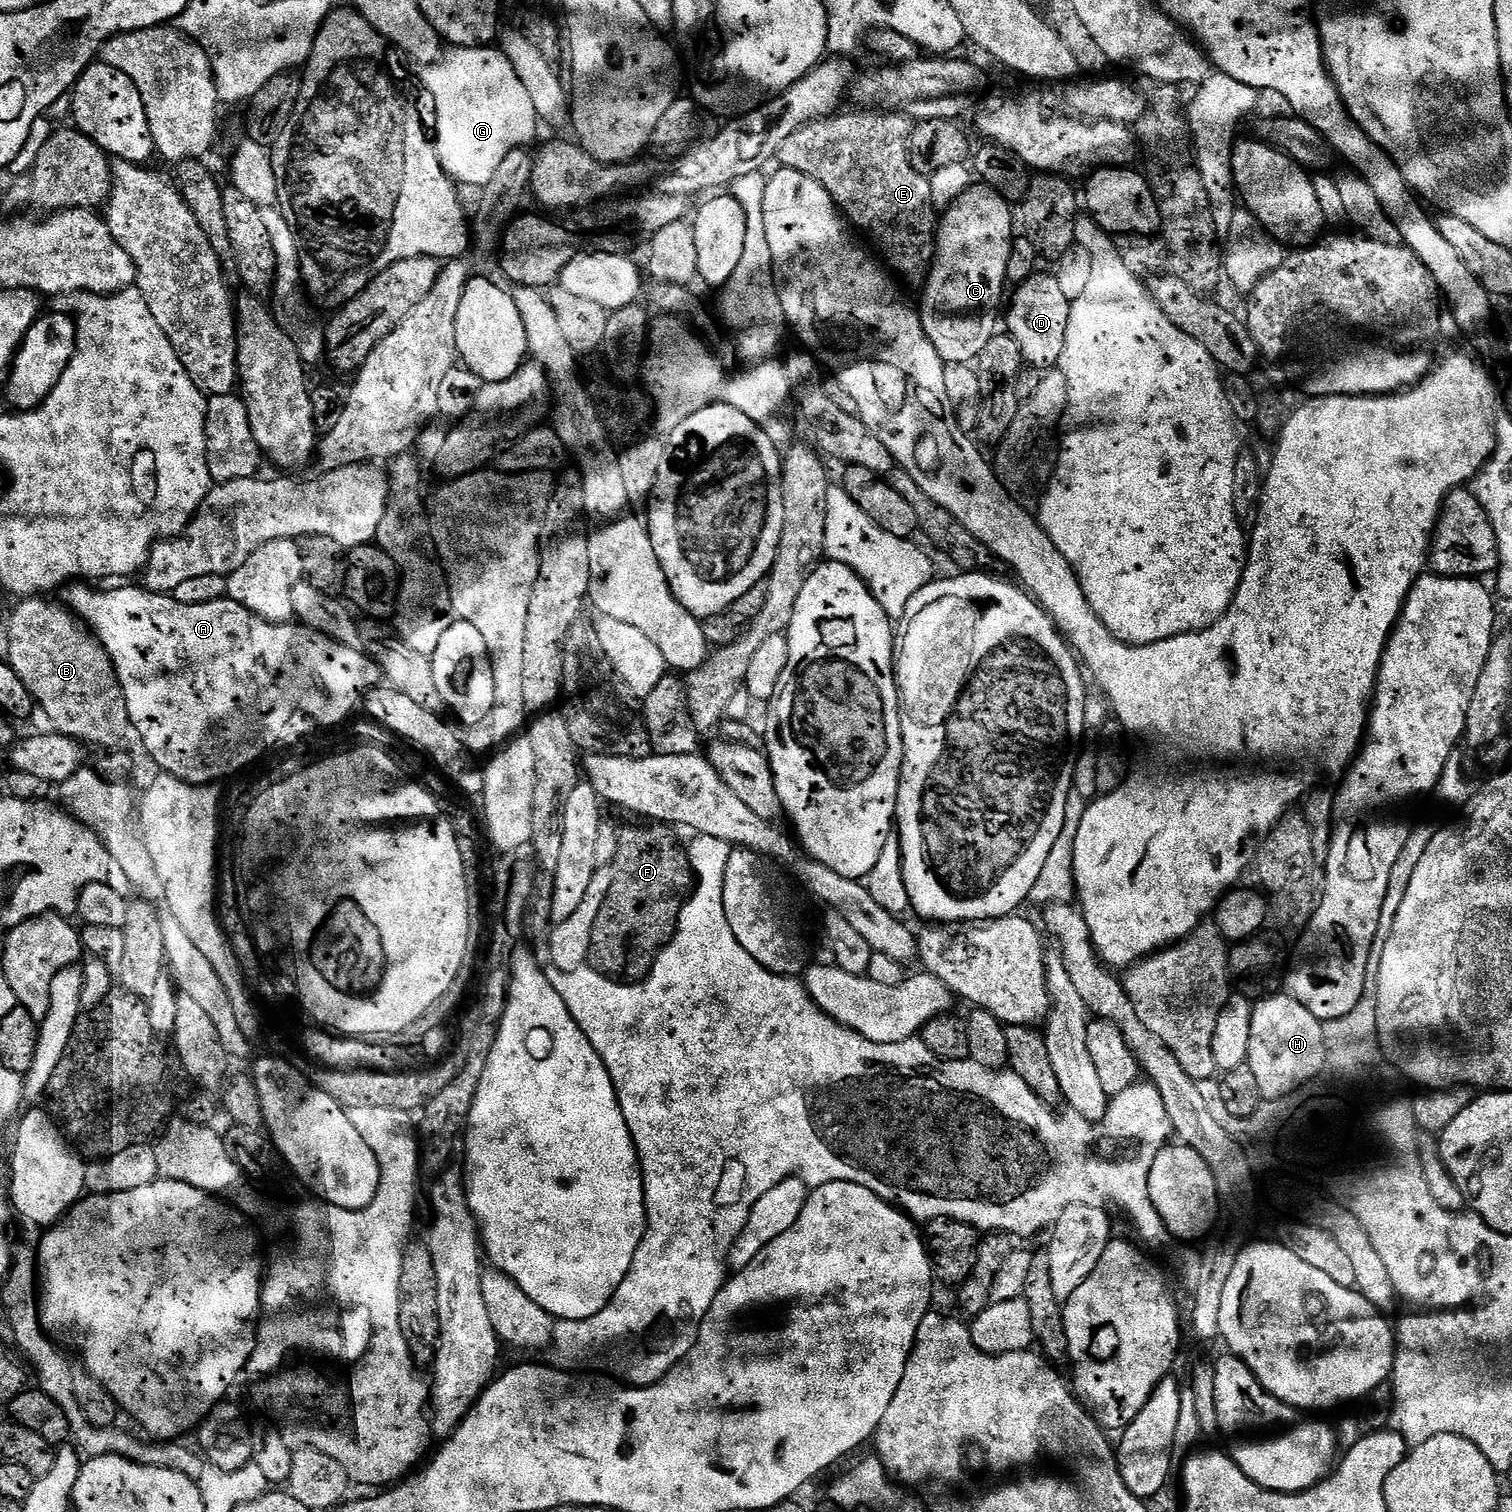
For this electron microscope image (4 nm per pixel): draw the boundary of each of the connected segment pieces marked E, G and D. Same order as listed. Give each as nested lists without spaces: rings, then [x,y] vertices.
[[[837,111],[820,120],[811,120],[809,124],[794,130],[790,138],[780,141],[775,159],[779,167],[798,170],[814,178],[814,182],[818,182],[818,186],[822,186],[826,194],[830,194],[830,198],[846,217],[847,223],[853,229],[861,228],[872,239],[873,246],[884,255],[883,263],[897,277],[900,275],[906,283],[913,284],[916,290],[923,289],[928,283],[930,249],[933,247],[938,227],[938,210],[930,198],[929,177],[918,174],[918,170],[910,166],[908,139],[912,133],[913,121],[903,116],[901,112],[844,111]]]
[[[477,46],[475,48],[453,47],[451,50],[445,51],[435,64],[427,65],[424,76],[424,84],[428,87],[428,92],[432,95],[432,100],[436,103],[436,136],[434,132],[434,143],[436,145],[436,153],[442,162],[442,166],[446,170],[446,174],[456,181],[457,185],[476,184],[475,186],[483,186],[486,182],[490,182],[490,178],[494,178],[494,170],[498,170],[498,166],[502,163],[502,158],[506,158],[506,154],[510,154],[515,148],[522,148],[531,145],[531,140],[536,136],[536,127],[538,121],[534,105],[530,102],[530,94],[526,91],[526,86],[522,86],[522,82],[518,79],[518,74],[514,74],[514,66],[510,66],[510,62],[496,46]]]
[[[1051,271],[1040,272],[1029,280],[1024,280],[1016,288],[1016,293],[1007,301],[1008,328],[1007,335],[1022,350],[1025,365],[1037,370],[1052,370],[1060,363],[1060,355],[1066,342],[1066,322],[1070,322],[1072,301],[1062,294],[1058,278]]]

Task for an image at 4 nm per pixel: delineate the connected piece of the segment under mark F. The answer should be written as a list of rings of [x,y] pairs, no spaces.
[[[659,822],[647,826],[619,829],[610,894],[594,922],[588,964],[607,980],[639,982],[647,977],[658,953],[676,935],[676,920],[694,888],[692,864],[682,840],[680,844],[675,831]]]

